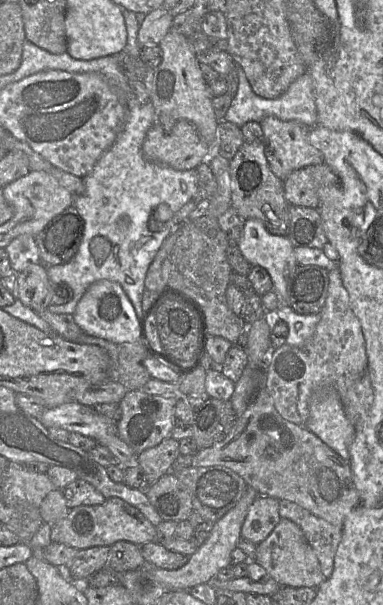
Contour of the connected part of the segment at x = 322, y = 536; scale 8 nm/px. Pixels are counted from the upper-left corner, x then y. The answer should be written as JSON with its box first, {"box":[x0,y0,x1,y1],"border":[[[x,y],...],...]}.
{"box":[279,499,342,579],"border":[[[286,499],[279,501],[279,514],[301,528],[317,555],[322,574],[328,579],[332,575],[335,555],[342,540],[342,527]]]}

